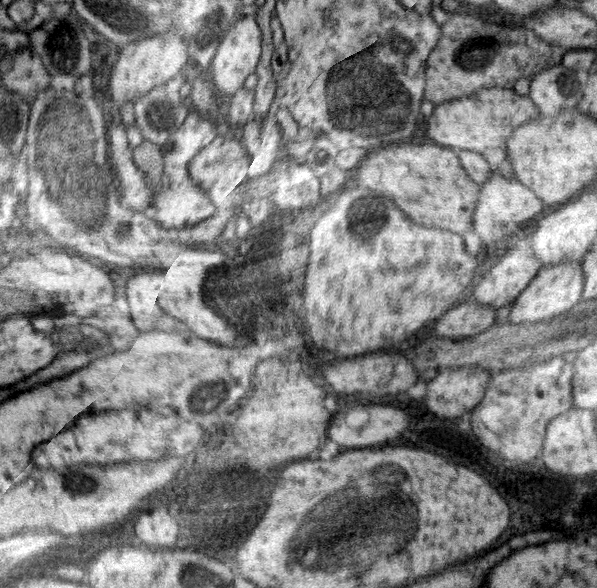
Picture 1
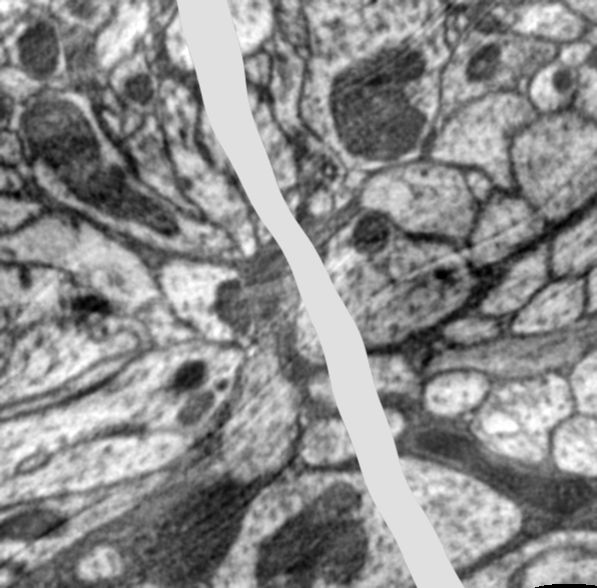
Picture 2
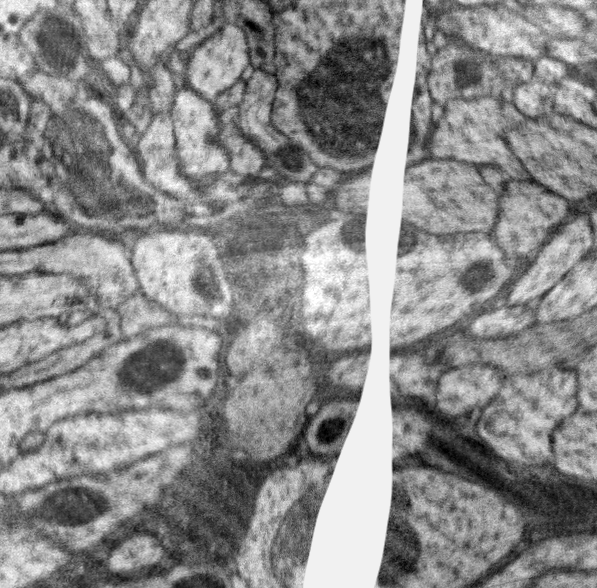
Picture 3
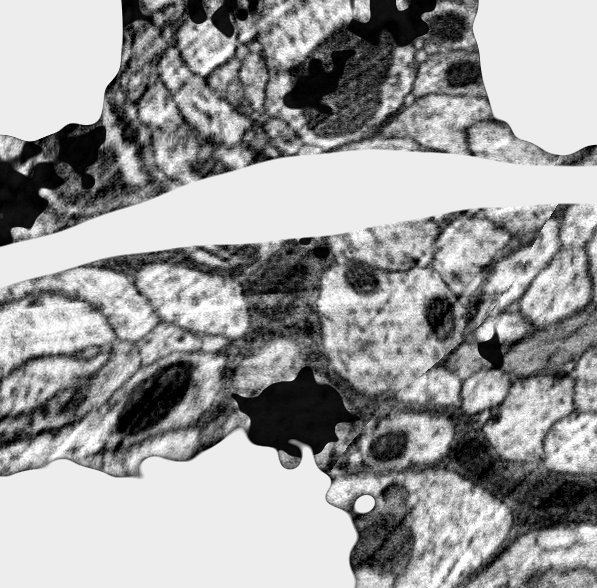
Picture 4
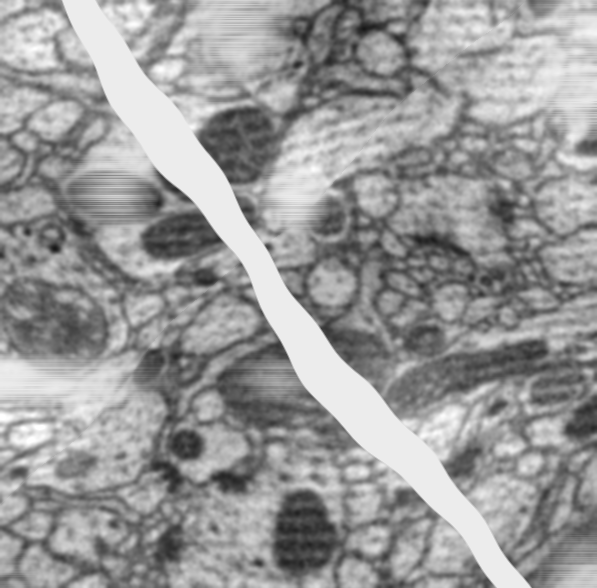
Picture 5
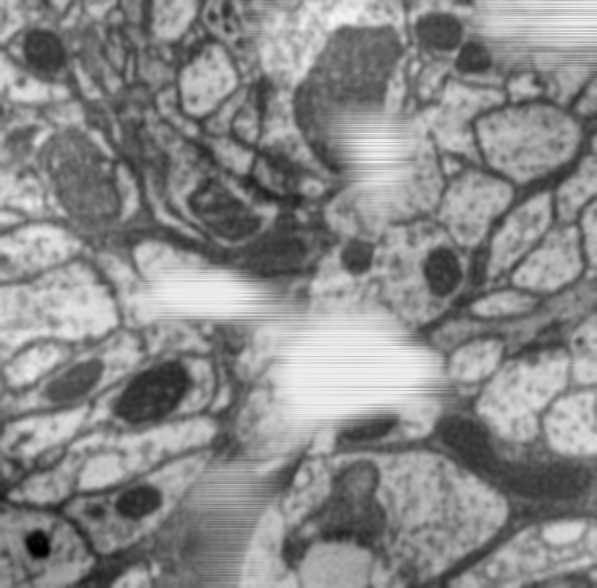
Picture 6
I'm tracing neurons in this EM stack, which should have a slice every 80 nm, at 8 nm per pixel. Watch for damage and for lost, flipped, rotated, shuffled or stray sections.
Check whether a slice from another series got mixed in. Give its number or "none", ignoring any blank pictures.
5

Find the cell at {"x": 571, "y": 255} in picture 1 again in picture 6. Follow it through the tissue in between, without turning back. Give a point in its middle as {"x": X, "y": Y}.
{"x": 592, "y": 175}

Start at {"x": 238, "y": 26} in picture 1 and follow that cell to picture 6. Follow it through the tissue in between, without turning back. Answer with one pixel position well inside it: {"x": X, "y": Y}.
{"x": 211, "y": 77}

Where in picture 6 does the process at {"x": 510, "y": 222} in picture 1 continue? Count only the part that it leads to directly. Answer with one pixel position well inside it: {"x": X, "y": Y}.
{"x": 473, "y": 202}

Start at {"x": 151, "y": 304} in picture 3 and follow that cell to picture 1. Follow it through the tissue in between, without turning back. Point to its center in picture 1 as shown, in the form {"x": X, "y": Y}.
{"x": 116, "y": 325}

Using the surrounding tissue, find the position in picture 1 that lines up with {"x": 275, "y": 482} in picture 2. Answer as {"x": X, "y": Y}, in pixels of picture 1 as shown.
{"x": 308, "y": 464}

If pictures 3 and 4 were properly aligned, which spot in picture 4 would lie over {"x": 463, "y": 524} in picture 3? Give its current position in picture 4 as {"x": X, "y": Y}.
{"x": 457, "y": 521}

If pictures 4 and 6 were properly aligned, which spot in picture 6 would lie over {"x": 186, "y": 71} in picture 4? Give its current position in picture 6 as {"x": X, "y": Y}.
{"x": 191, "y": 109}

